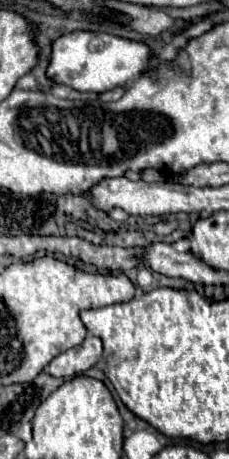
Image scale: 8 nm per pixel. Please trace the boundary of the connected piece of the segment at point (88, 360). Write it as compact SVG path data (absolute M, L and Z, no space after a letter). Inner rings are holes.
M87 335L81 345L59 353L47 365L47 373L51 373L53 377L65 377L65 379L75 377L75 375L87 371L89 367L93 367L99 361L101 353L103 353L101 339L95 335Z

